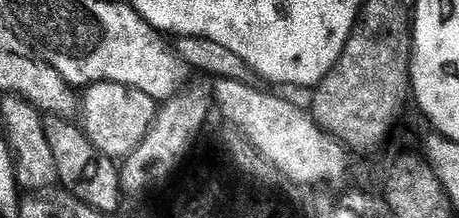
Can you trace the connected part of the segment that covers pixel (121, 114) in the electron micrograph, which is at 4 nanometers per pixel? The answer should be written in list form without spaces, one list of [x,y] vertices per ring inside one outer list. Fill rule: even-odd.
[[[92,82],[81,94],[81,125],[87,139],[93,143],[103,154],[109,155],[116,160],[123,160],[131,151],[138,148],[150,125],[153,124],[157,109],[156,99],[150,98],[145,92],[134,90],[132,86],[122,86],[112,82]]]

